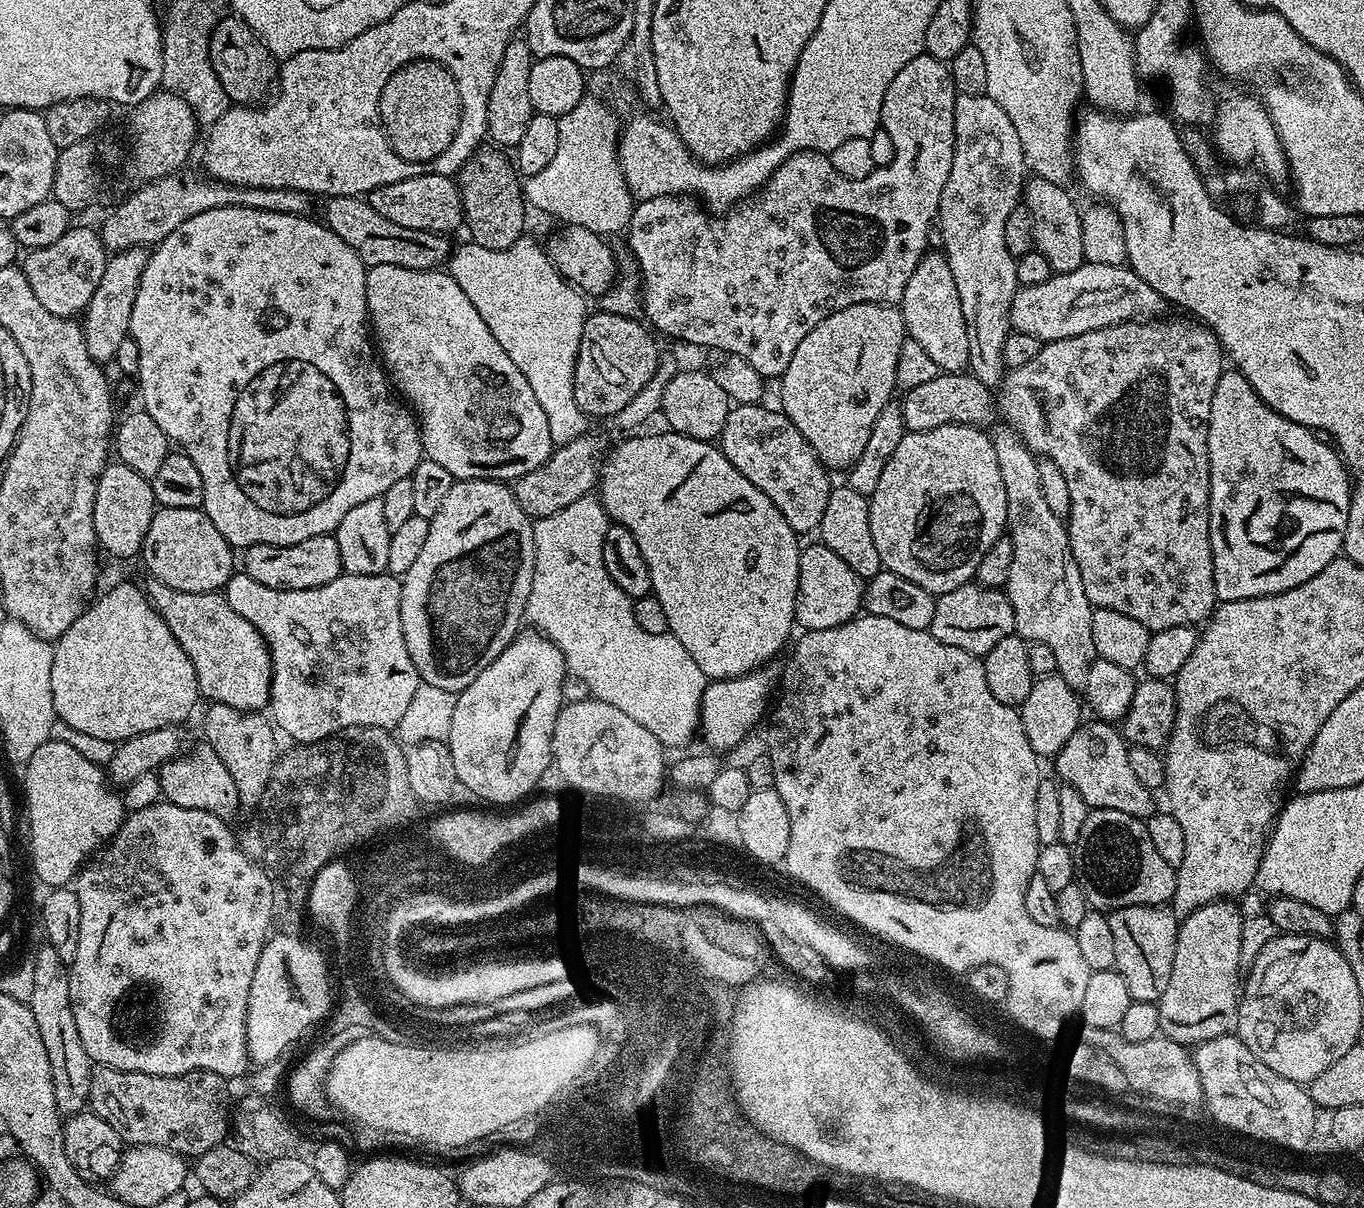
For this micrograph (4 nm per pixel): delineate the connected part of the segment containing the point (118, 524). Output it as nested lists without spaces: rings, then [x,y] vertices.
[[[109,462],[98,478],[98,491],[94,493],[94,534],[97,545],[120,560],[139,557],[146,530],[150,530],[157,507],[149,477],[138,474],[138,470],[130,470],[130,466],[125,464]]]

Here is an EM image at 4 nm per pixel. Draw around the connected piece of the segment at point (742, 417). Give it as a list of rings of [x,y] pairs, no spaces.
[[[763,403],[736,404],[719,434],[718,447],[742,475],[750,478],[750,482],[778,506],[797,534],[815,533],[826,514],[834,481],[828,477],[831,476],[829,469],[824,467],[810,442],[798,434],[798,426],[790,422],[788,415],[775,407],[764,407]]]

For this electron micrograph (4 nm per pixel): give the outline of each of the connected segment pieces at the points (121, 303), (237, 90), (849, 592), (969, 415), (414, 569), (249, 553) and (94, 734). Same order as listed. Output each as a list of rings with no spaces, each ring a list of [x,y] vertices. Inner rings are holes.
[[[147,247],[122,249],[109,255],[106,271],[102,273],[102,282],[98,282],[98,290],[94,290],[94,298],[90,298],[88,307],[82,313],[84,341],[90,358],[104,366],[115,361],[118,346],[129,339],[130,310],[134,310],[134,294],[138,294],[138,282],[142,278],[142,270],[146,270],[146,262],[150,255]]]
[[[235,14],[224,16],[222,22],[214,26],[214,34],[210,34],[210,62],[214,66],[214,74],[218,74],[218,82],[222,82],[222,90],[226,90],[229,101],[236,106],[252,106],[263,101],[269,95],[268,87],[271,84],[273,87],[278,80],[277,57],[260,41],[258,34],[254,34],[254,30],[250,30],[250,26],[246,26],[246,22]]]
[[[815,542],[800,553],[800,573],[798,574],[798,590],[796,591],[796,624],[804,630],[830,630],[830,626],[842,626],[846,622],[855,620],[861,615],[864,606],[865,581],[834,550],[830,550],[824,543]]]
[[[941,372],[931,382],[914,386],[903,393],[900,409],[904,415],[904,426],[909,432],[934,430],[947,424],[983,425],[992,412],[993,389],[985,386],[976,376],[964,372]]]
[[[457,480],[450,486],[446,498],[442,502],[438,514],[429,520],[430,534],[426,534],[426,542],[418,553],[418,559],[412,563],[410,570],[400,580],[400,593],[402,594],[402,634],[406,638],[406,650],[410,650],[410,658],[418,670],[421,681],[430,686],[438,686],[438,690],[460,693],[463,688],[470,686],[502,650],[506,650],[509,642],[521,631],[522,621],[525,619],[526,602],[530,598],[530,590],[534,582],[534,520],[518,506],[511,487],[499,480]]]
[[[332,534],[306,538],[306,542],[294,542],[281,548],[269,544],[250,546],[243,549],[242,556],[242,571],[254,578],[254,582],[262,582],[262,586],[310,590],[314,586],[326,586],[326,582],[334,582],[334,578],[344,572],[342,553],[338,551],[338,542]]]
[[[116,584],[109,592],[102,592],[85,607],[77,620],[70,626],[70,630],[66,630],[66,634],[62,634],[59,640],[55,641],[54,666],[50,666],[50,694],[54,694],[57,721],[73,727],[81,734],[88,734],[92,738],[102,739],[114,745],[119,744],[121,740],[134,738],[138,734],[183,725],[183,720],[195,710],[196,700],[201,699],[194,662],[190,662],[190,658],[186,658],[186,650],[182,650],[182,646],[178,646],[178,638],[174,638],[174,634],[170,634],[170,626],[166,626],[166,622],[162,622],[162,618],[148,601],[147,591],[141,585],[139,588],[136,584]]]

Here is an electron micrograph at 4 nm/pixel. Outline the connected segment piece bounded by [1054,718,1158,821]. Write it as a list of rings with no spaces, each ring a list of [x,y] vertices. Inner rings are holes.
[[[1095,718],[1089,721],[1089,724],[1088,721],[1081,723],[1080,728],[1070,734],[1066,746],[1062,746],[1060,753],[1054,757],[1055,775],[1067,787],[1078,790],[1089,809],[1122,810],[1122,814],[1147,821],[1158,810],[1158,804],[1152,797],[1155,796],[1153,789],[1142,786],[1132,771],[1128,741],[1117,729],[1116,732],[1112,729],[1115,727],[1111,723]]]

